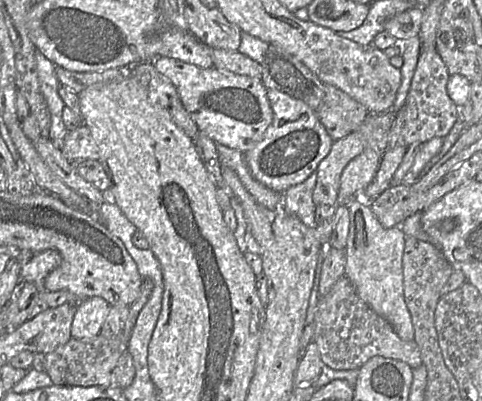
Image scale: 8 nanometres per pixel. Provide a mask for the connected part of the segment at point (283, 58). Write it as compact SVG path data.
M269 45L262 66L261 80L265 87L305 102L316 113L334 141L345 139L359 131L360 126L371 115L364 105L337 87L323 83L300 60L281 48Z

